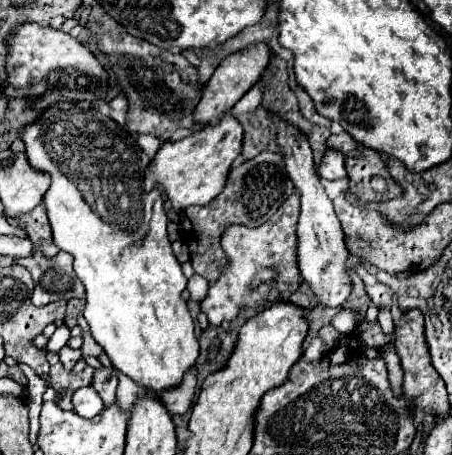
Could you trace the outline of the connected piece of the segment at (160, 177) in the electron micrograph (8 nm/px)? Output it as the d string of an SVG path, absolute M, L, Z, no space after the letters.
M225 113L219 123L207 125L187 139L163 143L149 165L149 173L145 173L145 189L161 185L177 213L185 211L189 205L207 205L225 189L231 165L241 153L241 143L241 123L235 119L233 113Z

